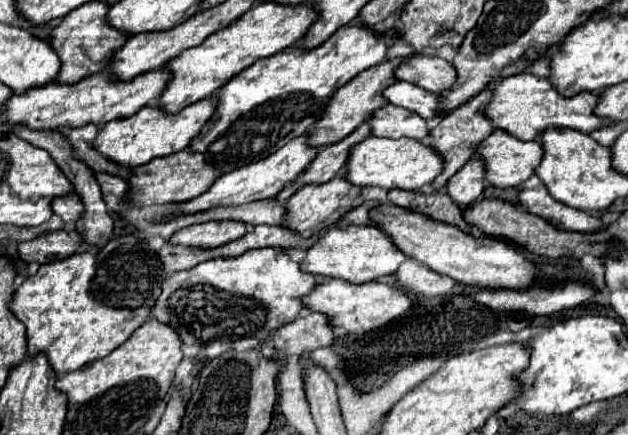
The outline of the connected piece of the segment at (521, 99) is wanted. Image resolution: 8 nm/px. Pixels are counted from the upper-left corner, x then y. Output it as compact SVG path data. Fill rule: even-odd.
M520 72L514 76L504 78L494 88L494 96L490 106L486 108L488 118L492 120L494 128L502 128L506 132L512 132L520 140L538 140L540 134L548 126L564 126L574 128L584 134L590 134L598 128L610 126L612 122L608 118L600 118L594 114L594 108L598 104L598 94L594 92L578 92L576 96L562 96L550 82L550 78L534 76L530 72Z

